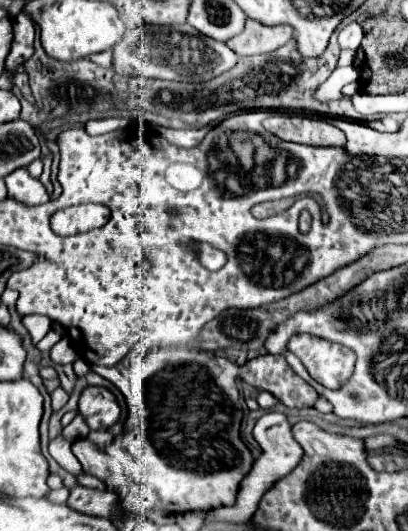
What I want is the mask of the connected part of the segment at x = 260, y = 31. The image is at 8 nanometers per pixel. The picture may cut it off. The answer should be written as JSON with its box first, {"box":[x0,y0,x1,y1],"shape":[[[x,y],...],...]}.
{"box":[228,19,294,55],"shape":[[[246,19],[246,27],[240,35],[228,39],[228,47],[240,55],[258,55],[258,53],[270,53],[272,49],[278,49],[280,45],[288,43],[294,37],[294,29],[290,25],[262,25],[256,19]]]}

